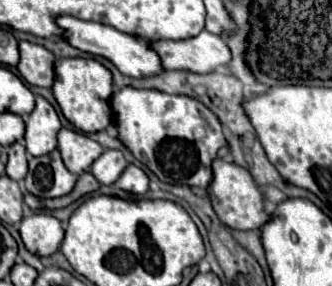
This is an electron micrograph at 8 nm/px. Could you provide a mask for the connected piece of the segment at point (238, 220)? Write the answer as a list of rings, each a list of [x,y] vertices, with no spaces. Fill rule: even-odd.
[[[223,159],[213,161],[213,181],[209,187],[209,195],[211,195],[215,213],[231,229],[255,231],[255,229],[261,229],[273,217],[265,211],[265,205],[263,205],[265,197],[263,197],[261,189],[257,187],[257,183],[253,181],[251,173],[247,173],[247,169],[235,165],[235,163],[227,163]]]

